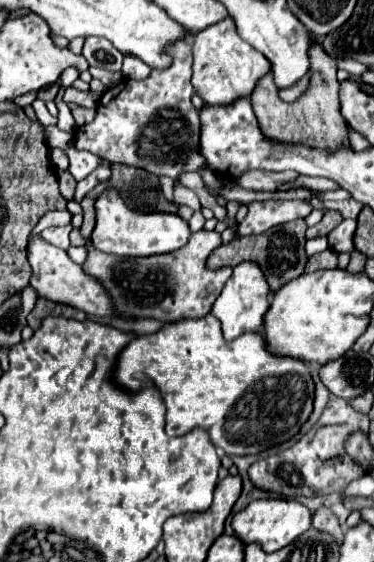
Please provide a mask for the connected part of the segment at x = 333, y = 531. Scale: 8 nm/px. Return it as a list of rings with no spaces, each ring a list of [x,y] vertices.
[[[323,506],[323,508],[313,512],[313,526],[317,530],[321,530],[321,532],[331,534],[339,542],[343,542],[343,532],[341,532],[341,526],[339,526],[339,520],[337,520],[337,516],[329,508]]]

